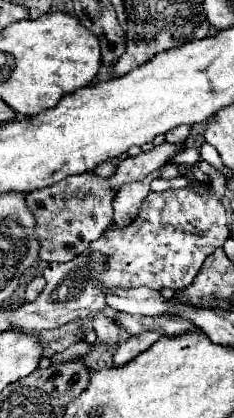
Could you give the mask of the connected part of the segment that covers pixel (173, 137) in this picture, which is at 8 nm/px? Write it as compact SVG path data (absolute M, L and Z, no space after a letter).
M179 126L179 128L171 130L171 132L167 132L167 134L165 134L165 140L167 140L169 144L181 144L181 142L187 140L189 130L191 130L189 126Z

